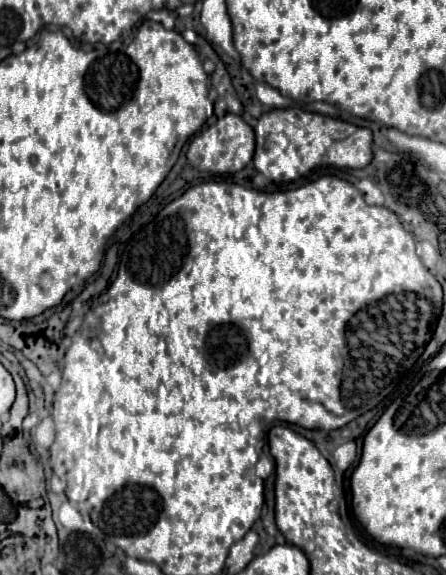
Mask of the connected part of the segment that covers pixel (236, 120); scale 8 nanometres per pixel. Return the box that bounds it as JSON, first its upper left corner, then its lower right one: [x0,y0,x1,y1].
[187,114,255,175]

